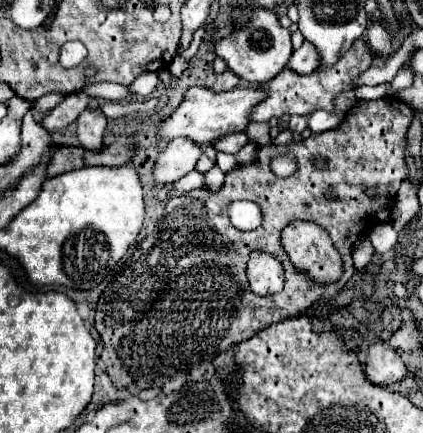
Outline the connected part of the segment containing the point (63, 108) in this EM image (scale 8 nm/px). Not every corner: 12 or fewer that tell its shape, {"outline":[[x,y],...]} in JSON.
{"outline":[[87,93],[67,95],[43,119],[47,131],[65,129],[91,103]]}

